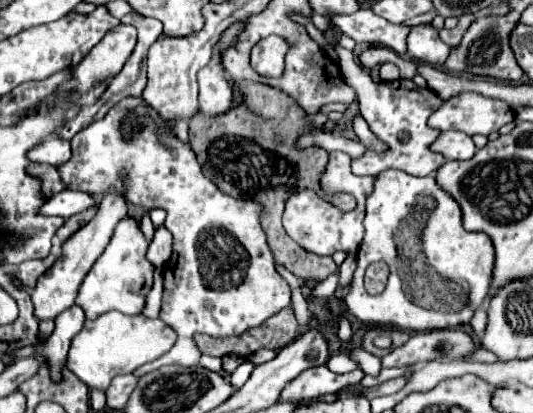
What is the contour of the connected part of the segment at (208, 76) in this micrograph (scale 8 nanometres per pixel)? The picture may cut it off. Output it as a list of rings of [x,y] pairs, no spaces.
[[[239,21],[237,25],[233,25],[233,29],[229,29],[229,33],[225,33],[221,43],[213,51],[209,65],[205,69],[201,69],[201,73],[197,75],[197,79],[199,79],[199,109],[205,115],[217,115],[231,107],[231,101],[233,101],[231,89],[233,87],[231,87],[231,81],[227,79],[227,73],[221,69],[219,55],[225,47],[235,43],[235,37],[241,31],[241,27],[243,27],[243,23]]]

